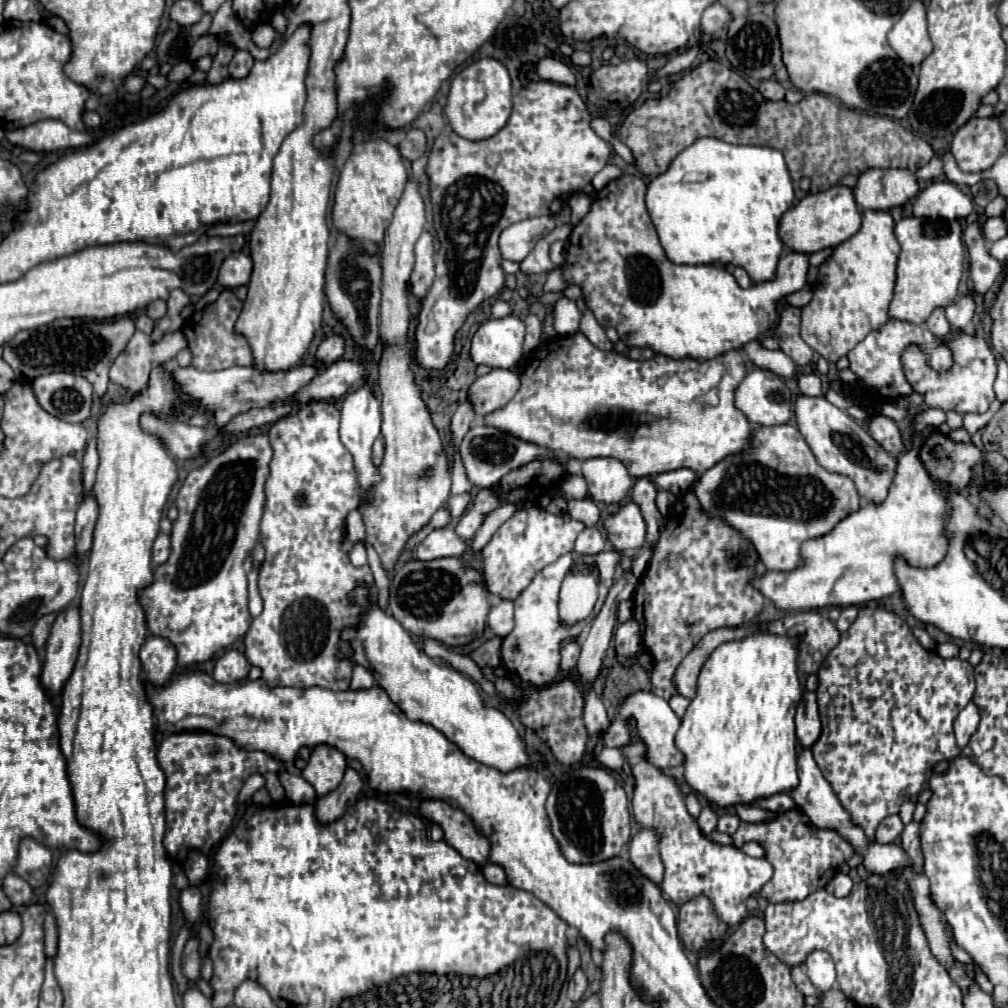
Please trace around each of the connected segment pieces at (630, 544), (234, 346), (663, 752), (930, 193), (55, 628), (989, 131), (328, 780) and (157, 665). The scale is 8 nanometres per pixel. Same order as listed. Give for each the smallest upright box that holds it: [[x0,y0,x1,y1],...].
[[604,502,646,550],[182,290,252,370],[604,692,684,770],[914,182,972,218],[42,606,80,696],[950,118,1006,172],[302,746,346,796],[140,636,176,686]]

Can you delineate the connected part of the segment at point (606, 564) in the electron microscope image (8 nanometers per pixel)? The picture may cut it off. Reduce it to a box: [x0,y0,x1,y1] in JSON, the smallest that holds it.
[590,550,620,618]

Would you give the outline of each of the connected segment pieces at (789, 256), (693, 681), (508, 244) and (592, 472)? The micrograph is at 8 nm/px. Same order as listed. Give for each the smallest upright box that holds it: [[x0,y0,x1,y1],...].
[[562,174,810,360],[672,626,760,698],[498,216,556,262],[582,458,632,504]]

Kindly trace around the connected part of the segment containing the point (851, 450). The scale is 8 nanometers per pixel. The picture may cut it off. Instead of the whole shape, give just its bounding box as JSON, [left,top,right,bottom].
[794,396,896,504]

